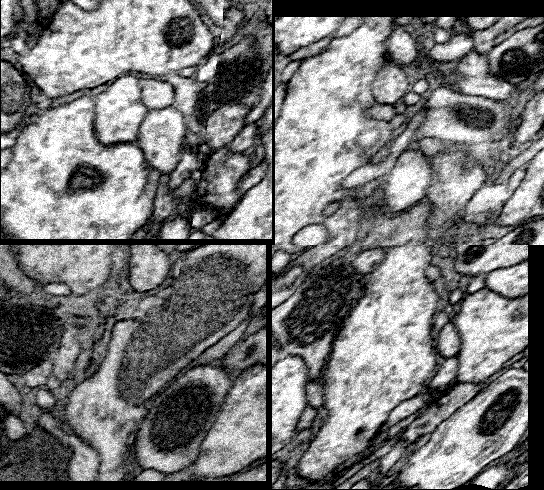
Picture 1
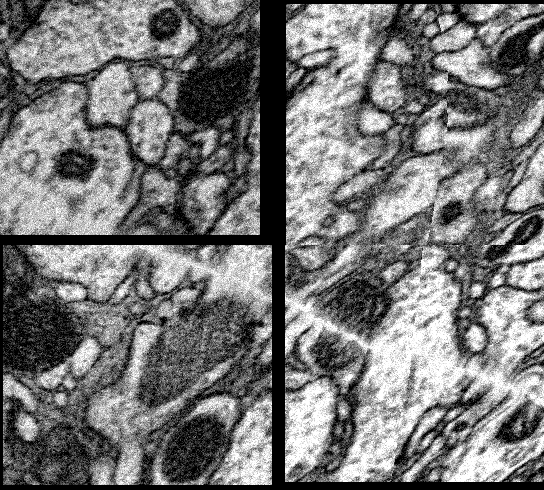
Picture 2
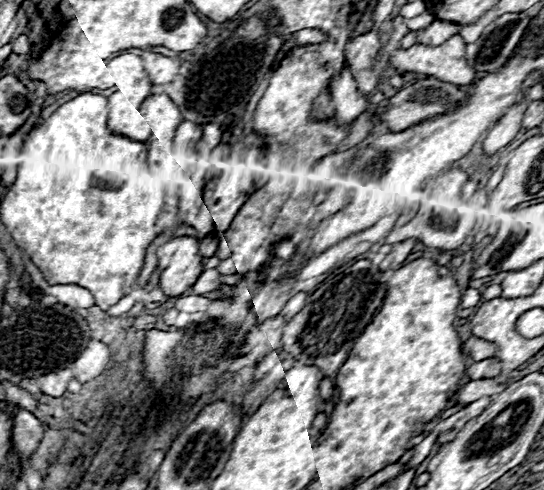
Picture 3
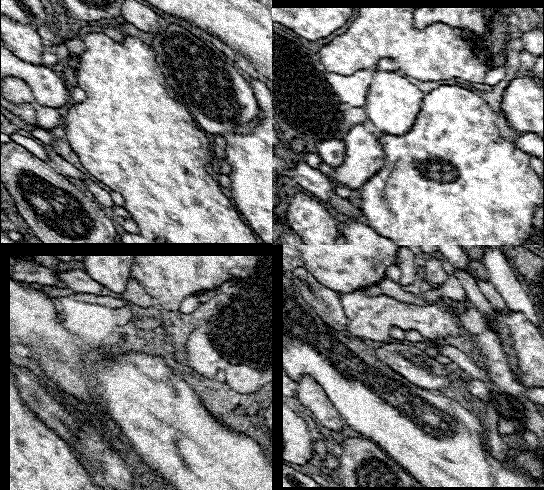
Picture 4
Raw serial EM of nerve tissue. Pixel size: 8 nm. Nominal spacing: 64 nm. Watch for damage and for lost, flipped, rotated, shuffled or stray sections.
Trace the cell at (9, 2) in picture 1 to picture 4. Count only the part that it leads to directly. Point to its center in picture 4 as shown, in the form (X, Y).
(535, 43)

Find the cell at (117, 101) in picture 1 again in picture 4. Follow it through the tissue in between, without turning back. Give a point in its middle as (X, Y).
(391, 104)

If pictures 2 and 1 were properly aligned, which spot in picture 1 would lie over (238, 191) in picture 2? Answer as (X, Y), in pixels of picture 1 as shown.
(260, 175)

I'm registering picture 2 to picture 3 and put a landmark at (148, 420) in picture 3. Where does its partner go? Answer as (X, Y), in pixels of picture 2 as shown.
(143, 414)

